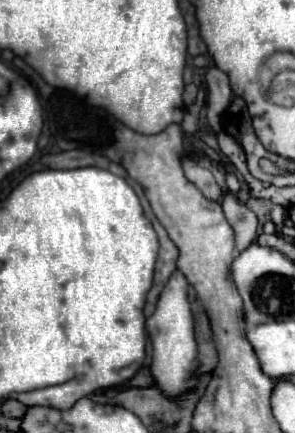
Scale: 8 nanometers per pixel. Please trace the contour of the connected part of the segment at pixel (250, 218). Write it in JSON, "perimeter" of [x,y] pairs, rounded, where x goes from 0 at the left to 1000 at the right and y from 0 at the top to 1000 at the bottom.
{"perimeter":[[[763,397],[763,420],[776,430],[776,448],[756,462],[756,490],[763,503],[776,508],[790,536],[797,536],[797,568],[803,577],[831,577],[851,559],[871,554],[871,527],[878,527],[878,508],[871,499],[797,457],[803,439],[810,439],[810,416],[797,411],[790,397]]]}

